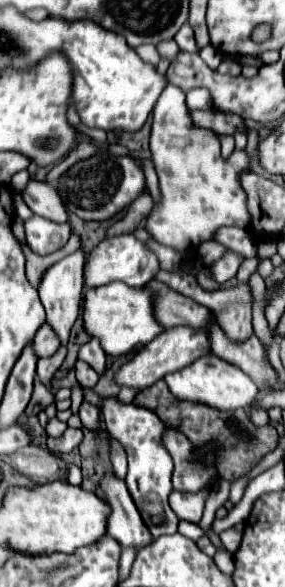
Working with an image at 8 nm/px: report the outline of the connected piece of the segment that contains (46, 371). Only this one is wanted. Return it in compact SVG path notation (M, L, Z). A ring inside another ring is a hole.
M61 346L53 356L49 358L39 358L37 362L37 376L41 378L41 382L49 388L49 380L55 374L55 370L61 366L61 362L65 360L65 348Z

